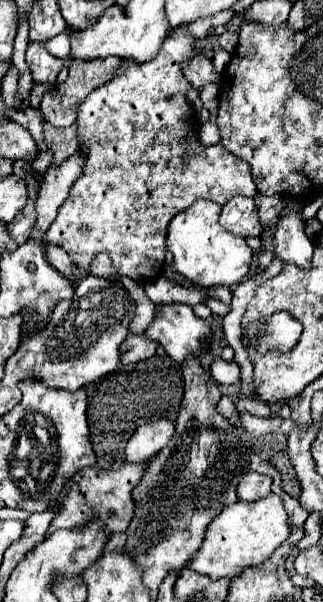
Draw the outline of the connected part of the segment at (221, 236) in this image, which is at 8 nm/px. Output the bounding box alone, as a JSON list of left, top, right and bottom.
[167,200,253,288]

